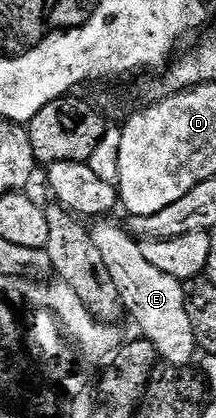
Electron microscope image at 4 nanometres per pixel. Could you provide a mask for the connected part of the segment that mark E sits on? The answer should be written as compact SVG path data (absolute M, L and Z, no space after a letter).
M101 219L92 226L95 247L103 254L103 264L115 283L121 296L121 304L137 320L142 329L144 340L157 348L158 358L167 365L189 365L193 353L198 352L195 331L191 331L191 319L187 319L187 307L183 299L185 290L182 282L171 275L163 275L143 255L138 238L124 228L116 229L108 225L108 220Z

